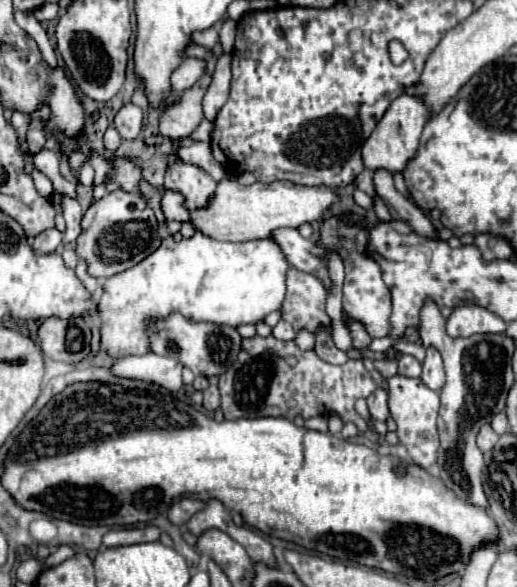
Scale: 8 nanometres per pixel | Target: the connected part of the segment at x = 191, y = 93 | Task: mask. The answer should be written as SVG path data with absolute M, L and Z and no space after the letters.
M204 73L200 77L200 81L186 89L178 101L166 105L160 111L160 121L158 121L158 129L164 137L172 137L172 139L180 139L180 137L188 137L198 123L202 121L202 95L206 93L206 87L210 85L210 75Z

